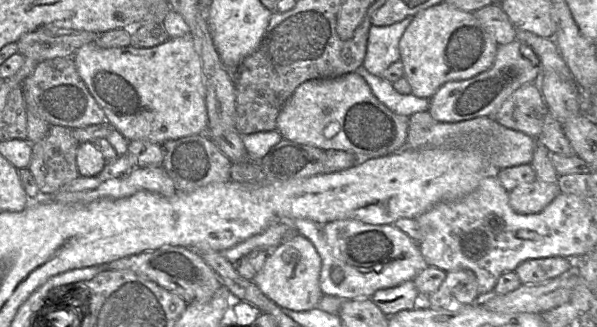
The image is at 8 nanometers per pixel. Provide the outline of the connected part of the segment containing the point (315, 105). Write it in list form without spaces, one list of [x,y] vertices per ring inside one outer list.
[[[352,72],[336,78],[314,79],[300,84],[283,105],[276,129],[288,140],[323,150],[340,150],[377,158],[397,153],[403,148],[409,130],[409,117],[391,111],[373,94],[364,78]]]

